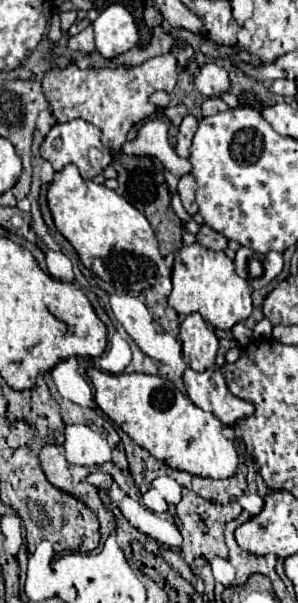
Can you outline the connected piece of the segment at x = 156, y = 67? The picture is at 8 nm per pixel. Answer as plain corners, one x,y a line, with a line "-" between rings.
172,52
154,56
146,60
140,66
118,66
118,68
78,68
70,66
64,70
52,68
50,72
44,74
42,80
42,92
52,106
56,122
68,122
82,118
94,126
100,128
102,132
102,144
112,150
122,150
126,142
128,130
152,116
156,112
156,106
150,104
150,96
156,90
166,90
172,92
176,86
178,78
178,62

